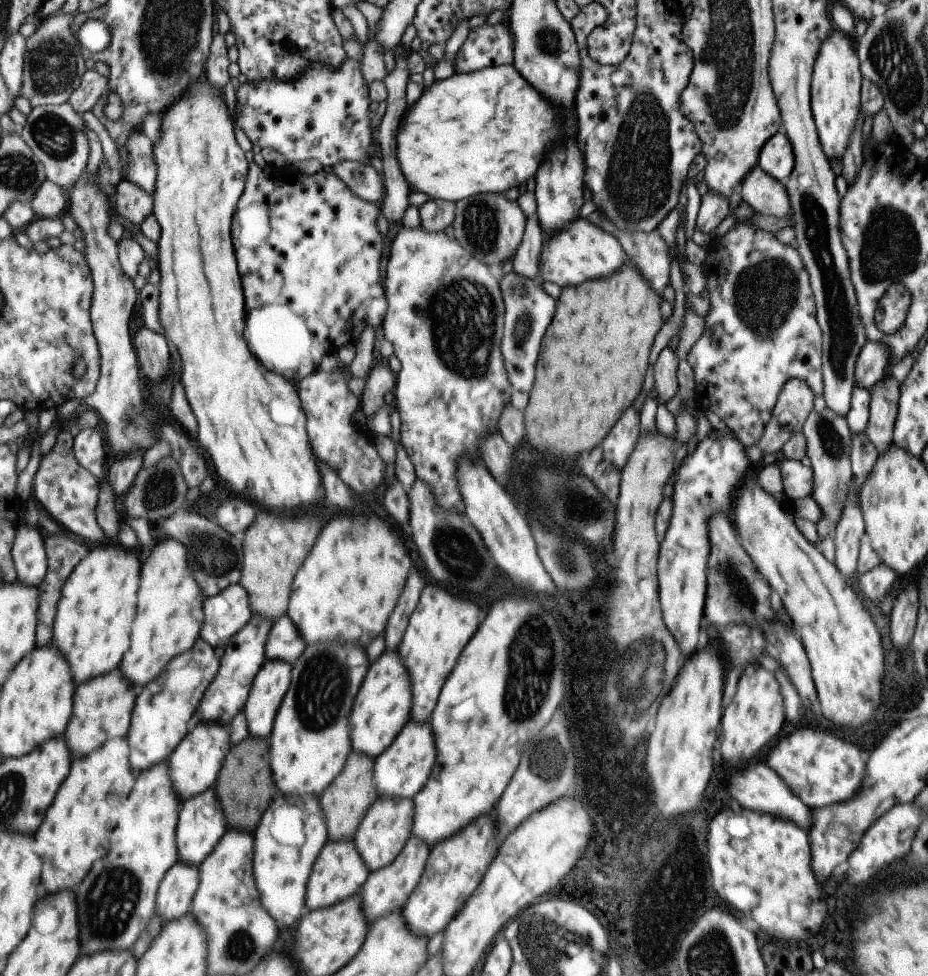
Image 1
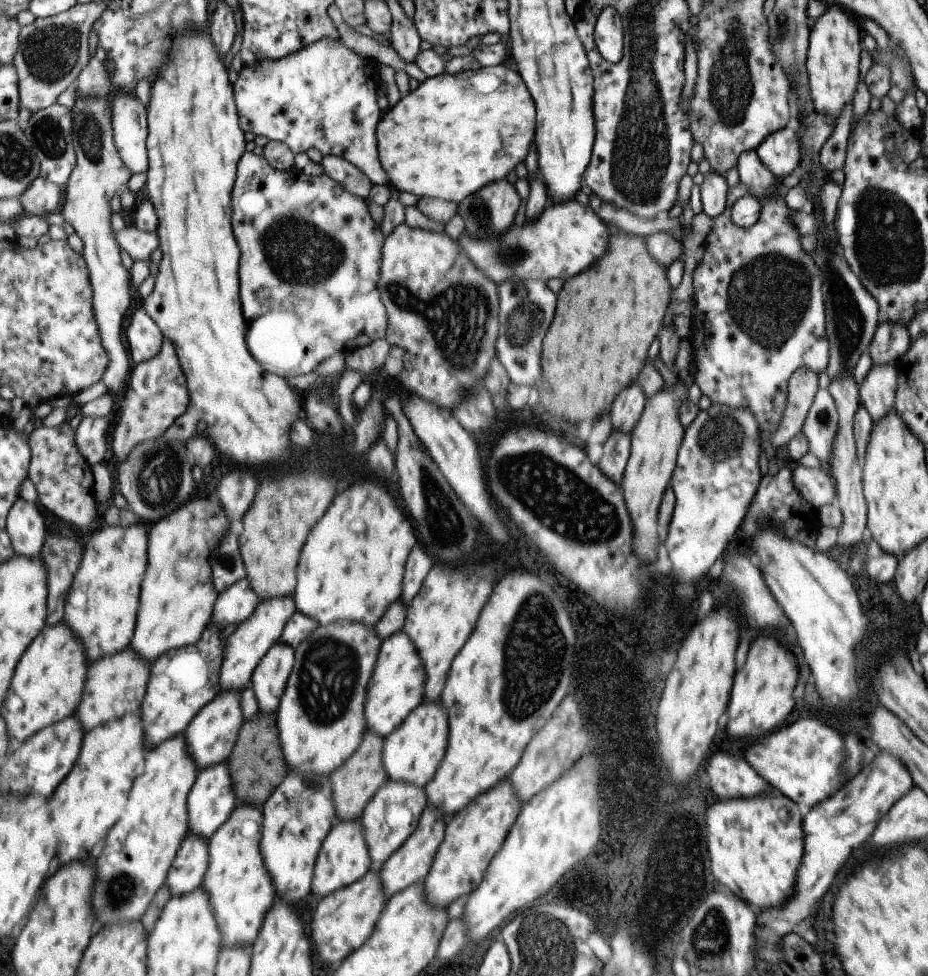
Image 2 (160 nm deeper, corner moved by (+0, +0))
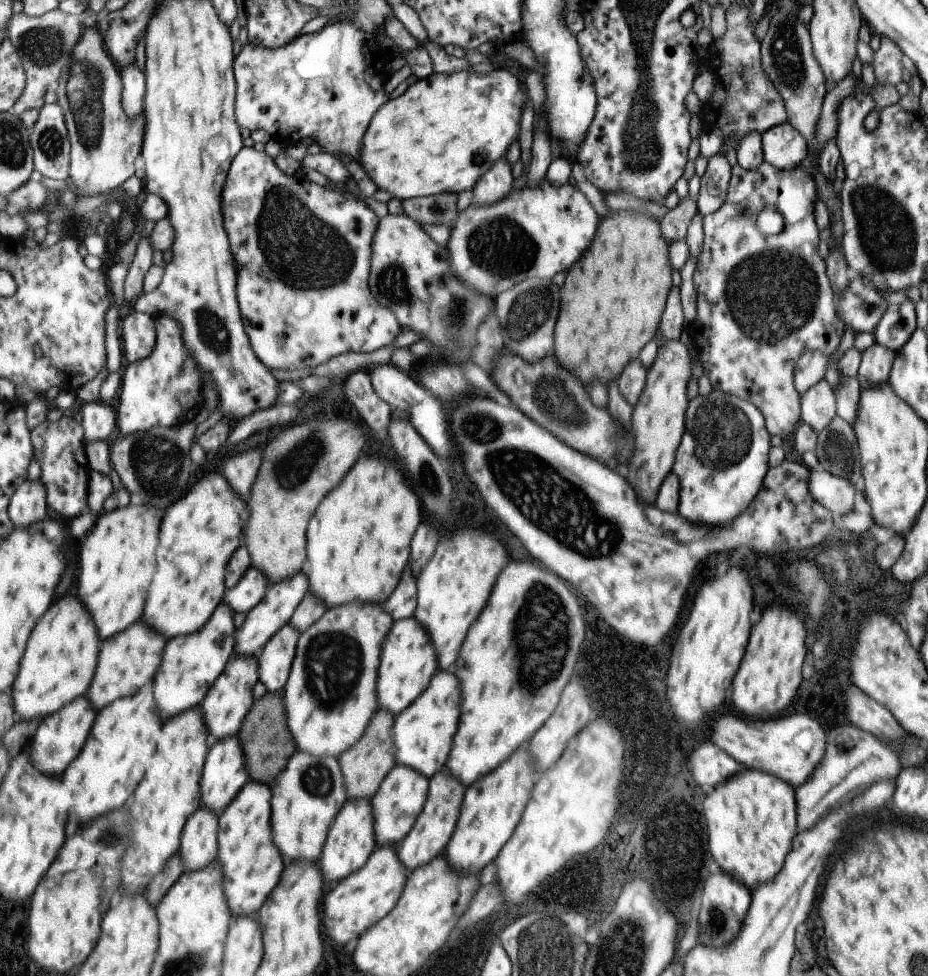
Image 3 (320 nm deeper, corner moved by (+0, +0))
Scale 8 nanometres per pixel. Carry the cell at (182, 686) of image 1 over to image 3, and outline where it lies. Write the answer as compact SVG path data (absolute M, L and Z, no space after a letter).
M221 602L210 621L197 633L168 640L162 665L159 667L155 700L163 718L173 718L190 708L199 707L208 695L209 689L223 674L227 663L236 650L235 611Z

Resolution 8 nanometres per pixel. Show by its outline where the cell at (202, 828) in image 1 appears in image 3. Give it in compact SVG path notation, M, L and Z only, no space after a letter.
M235 735L215 741L211 745L202 778L202 802L218 815L232 803L239 791L251 780L242 744L239 736Z

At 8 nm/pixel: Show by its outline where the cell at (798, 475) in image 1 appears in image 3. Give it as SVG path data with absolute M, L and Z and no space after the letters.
M809 470L808 491L813 500L835 516L842 517L852 511L855 500L854 486L843 477L832 475L827 471L816 472Z

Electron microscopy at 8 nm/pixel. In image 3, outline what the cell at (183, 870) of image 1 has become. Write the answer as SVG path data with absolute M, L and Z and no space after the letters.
M201 805L187 821L180 853L187 871L198 871L218 858L220 815Z

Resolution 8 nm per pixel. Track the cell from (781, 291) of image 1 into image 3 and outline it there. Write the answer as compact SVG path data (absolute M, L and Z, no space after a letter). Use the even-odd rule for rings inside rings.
M763 160L757 168L749 170L742 169L737 163L733 164L730 167L730 179L726 188L726 195L719 208L716 208L712 213L702 215L702 243L694 273L692 274L692 282L696 292L696 315L691 328L699 328L701 333L695 339L699 342L696 349L697 359L703 367L703 372L707 375L713 389L720 390L722 393L730 394L741 400L749 401L755 406L764 418L764 425L768 434L775 442L790 438L800 420L800 396L793 384L795 362L805 351L818 350L823 356L831 356L837 346L839 346L839 340L843 333L844 324L836 312L835 296L828 281L826 266L824 260L817 253L817 244L819 244L819 240L823 236L819 234L814 221L815 198L816 182L812 181L804 162L795 165L789 170L777 170L773 165ZM766 204L774 205L776 208L773 210L781 214L784 222L782 231L776 235L762 235L754 223L755 208L757 210L761 206L762 208L767 208L765 207Z

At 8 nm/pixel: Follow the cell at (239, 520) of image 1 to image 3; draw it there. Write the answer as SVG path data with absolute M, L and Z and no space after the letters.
M249 450L237 454L225 466L225 476L231 480L231 486L245 499L249 499L254 482L257 480L261 468L261 452Z

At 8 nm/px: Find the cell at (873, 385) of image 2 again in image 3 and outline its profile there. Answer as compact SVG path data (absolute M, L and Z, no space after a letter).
M875 342L871 346L868 346L868 349L860 354L860 363L858 364L856 374L860 388L868 387L869 385L880 385L883 381L887 383L894 354L895 352L892 350Z

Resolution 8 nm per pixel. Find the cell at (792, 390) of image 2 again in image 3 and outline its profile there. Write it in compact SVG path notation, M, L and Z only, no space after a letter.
M818 350L805 351L799 356L793 372L793 384L799 396L824 378L827 359Z

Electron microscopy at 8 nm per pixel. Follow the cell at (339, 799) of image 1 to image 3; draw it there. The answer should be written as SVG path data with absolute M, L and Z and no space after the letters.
M379 708L362 740L339 757L349 799L372 799L381 788L382 782L386 780L386 776L398 764L396 759L398 748L394 737L395 724L396 716L391 714L390 710Z

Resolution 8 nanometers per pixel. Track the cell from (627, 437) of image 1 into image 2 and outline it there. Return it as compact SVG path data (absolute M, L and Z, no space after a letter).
M635 382L635 386L627 386L619 398L615 398L615 406L611 406L611 424L615 430L627 433L628 436L641 416L646 398L643 396L641 388Z

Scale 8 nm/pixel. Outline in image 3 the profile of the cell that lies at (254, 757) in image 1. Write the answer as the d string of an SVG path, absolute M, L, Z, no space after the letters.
M281 691L267 692L260 699L255 699L250 713L242 724L242 729L237 734L243 743L248 769L253 781L275 784L278 776L288 765L290 758L299 750L288 725L284 696L284 692Z

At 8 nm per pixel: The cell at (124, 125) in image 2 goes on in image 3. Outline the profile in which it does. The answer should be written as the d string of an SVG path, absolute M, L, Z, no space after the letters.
M131 63L121 70L124 84L123 104L130 117L142 115L146 95L146 71L141 70L136 63Z

